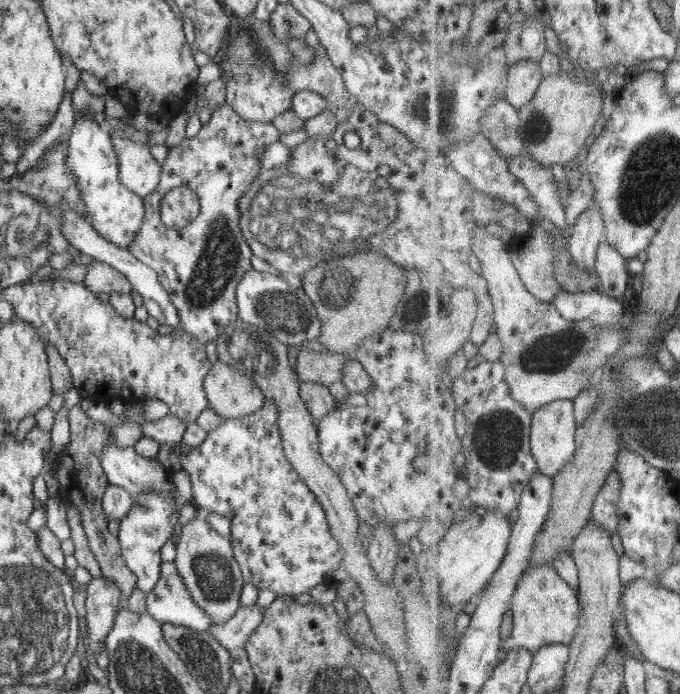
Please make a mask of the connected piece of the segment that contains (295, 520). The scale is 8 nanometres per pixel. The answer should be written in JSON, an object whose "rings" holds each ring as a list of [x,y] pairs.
{"rings":[[[265,400],[256,412],[240,420],[223,421],[217,428],[209,428],[204,442],[190,447],[187,455],[179,455],[179,461],[190,476],[194,502],[201,514],[212,512],[230,520],[231,545],[245,582],[254,584],[258,590],[269,588],[278,598],[291,596],[296,599],[298,594],[309,593],[316,584],[335,586],[326,572],[342,568],[343,552],[330,532],[316,495],[285,457],[278,430],[277,408]]]}

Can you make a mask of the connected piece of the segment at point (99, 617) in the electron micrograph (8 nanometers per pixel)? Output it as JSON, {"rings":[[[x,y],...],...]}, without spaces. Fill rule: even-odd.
{"rings":[[[104,576],[93,578],[87,587],[85,609],[88,648],[98,657],[116,619],[121,604],[121,588]]]}

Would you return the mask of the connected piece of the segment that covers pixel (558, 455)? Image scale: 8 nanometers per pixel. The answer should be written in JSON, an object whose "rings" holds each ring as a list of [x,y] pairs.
{"rings":[[[562,399],[547,404],[535,413],[533,424],[533,451],[544,473],[555,477],[577,455],[578,432],[582,426],[577,419],[574,399]]]}

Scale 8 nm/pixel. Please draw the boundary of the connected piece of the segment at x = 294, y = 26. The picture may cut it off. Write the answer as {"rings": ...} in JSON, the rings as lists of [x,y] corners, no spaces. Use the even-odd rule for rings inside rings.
{"rings":[[[290,2],[280,3],[268,20],[278,42],[287,44],[291,38],[305,39],[305,34],[311,29],[311,24],[302,16]]]}

